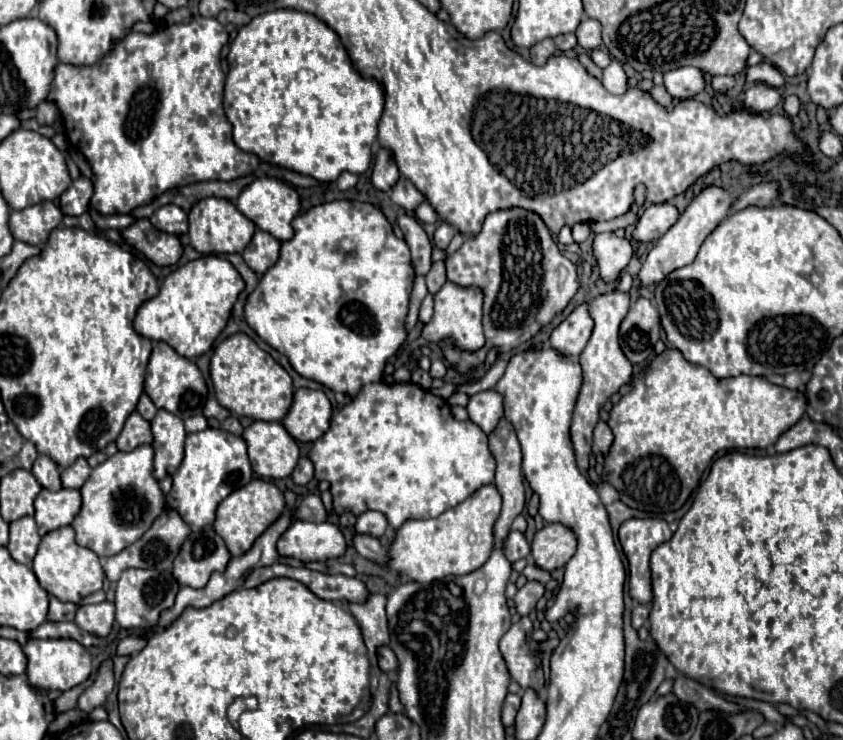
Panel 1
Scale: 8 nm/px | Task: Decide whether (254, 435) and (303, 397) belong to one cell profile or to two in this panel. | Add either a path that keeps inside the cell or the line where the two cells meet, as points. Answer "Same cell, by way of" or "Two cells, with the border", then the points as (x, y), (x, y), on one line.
Two cells, with the border (281, 422), (284, 425), (284, 428), (286, 428), (286, 430), (288, 431), (288, 434), (290, 434), (292, 438), (295, 438), (298, 443)

